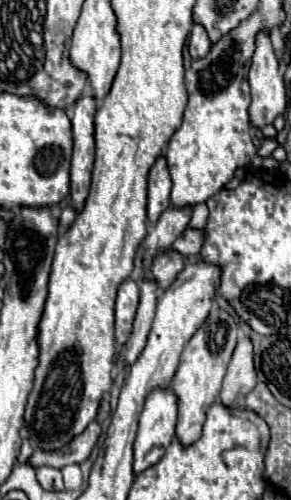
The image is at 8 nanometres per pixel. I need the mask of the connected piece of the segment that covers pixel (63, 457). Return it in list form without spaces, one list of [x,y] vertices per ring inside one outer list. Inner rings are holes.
[[[92,421],[84,433],[74,437],[68,445],[56,449],[56,451],[44,451],[44,449],[34,449],[34,455],[30,459],[32,467],[42,467],[42,465],[52,465],[52,467],[64,467],[70,463],[82,463],[90,457],[96,441],[100,437],[100,425]]]

